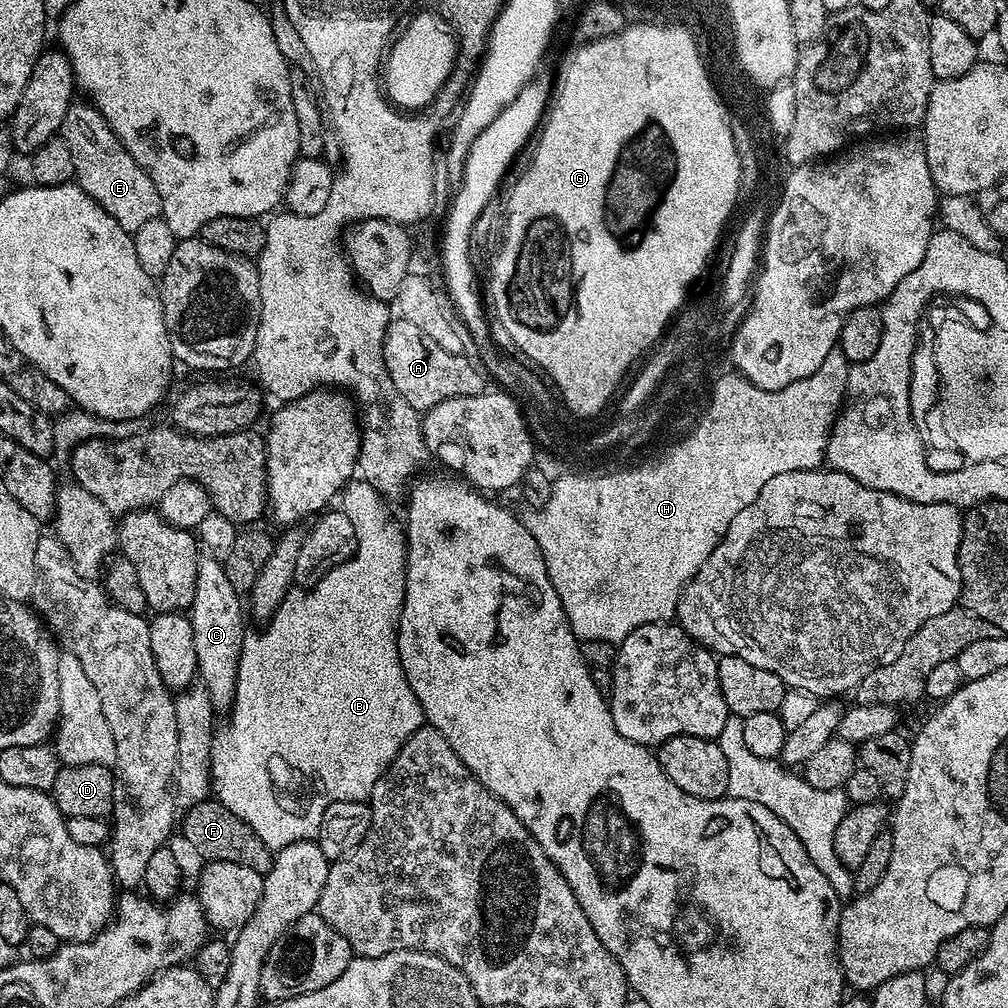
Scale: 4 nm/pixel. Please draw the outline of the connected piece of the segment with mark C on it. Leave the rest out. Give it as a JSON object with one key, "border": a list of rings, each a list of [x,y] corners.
{"border":[[[207,554],[200,556],[200,565],[198,566],[198,574],[196,575],[196,581],[194,582],[194,602],[190,609],[190,619],[194,626],[194,654],[196,655],[196,666],[198,669],[198,680],[199,683],[209,691],[210,702],[213,704],[216,710],[228,710],[232,707],[232,701],[236,699],[236,679],[238,678],[238,670],[240,669],[240,652],[244,648],[244,638],[246,635],[246,629],[244,629],[244,612],[246,616],[246,608],[240,605],[242,600],[241,593],[234,590],[234,586],[230,586],[230,578],[226,574],[223,563],[209,556]]]}

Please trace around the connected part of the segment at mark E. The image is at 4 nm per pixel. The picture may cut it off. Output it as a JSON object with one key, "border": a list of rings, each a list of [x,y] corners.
{"border":[[[74,102],[70,110],[66,110],[66,118],[62,118],[59,139],[70,146],[70,158],[74,158],[76,171],[75,183],[80,185],[122,230],[133,233],[145,222],[157,219],[161,215],[160,195],[146,170],[134,162],[134,158],[122,146],[122,142],[114,134],[114,130],[106,122],[104,115],[90,102]]]}

